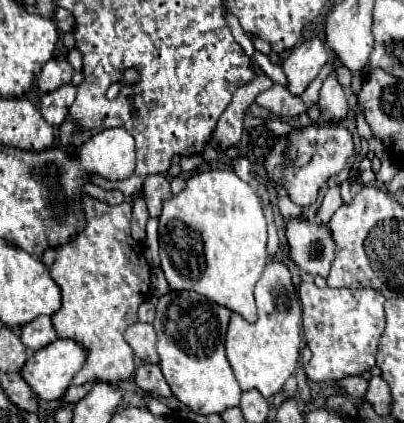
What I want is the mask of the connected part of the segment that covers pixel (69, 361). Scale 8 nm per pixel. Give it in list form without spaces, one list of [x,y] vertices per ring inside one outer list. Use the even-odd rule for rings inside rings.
[[[57,338],[55,342],[47,344],[43,350],[33,352],[33,356],[27,360],[27,366],[23,366],[21,374],[37,398],[59,400],[63,398],[65,390],[71,386],[73,376],[81,370],[85,360],[87,360],[87,350],[81,344],[77,344],[71,338]]]

